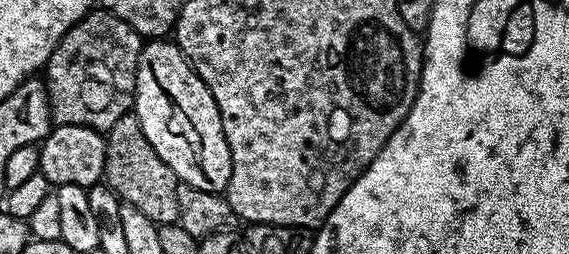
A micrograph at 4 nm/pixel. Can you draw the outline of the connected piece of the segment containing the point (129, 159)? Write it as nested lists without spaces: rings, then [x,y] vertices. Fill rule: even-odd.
[[[128,114],[115,123],[105,133],[107,153],[105,154],[105,183],[122,203],[137,206],[145,218],[154,224],[173,224],[179,219],[177,204],[177,186],[180,180],[175,177],[173,170],[161,162],[157,150],[149,146],[149,138],[145,138],[145,130],[141,130],[141,122]]]

